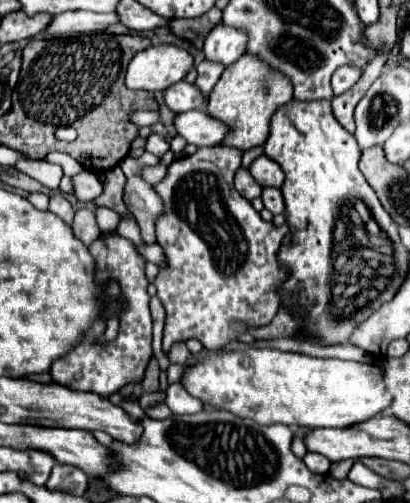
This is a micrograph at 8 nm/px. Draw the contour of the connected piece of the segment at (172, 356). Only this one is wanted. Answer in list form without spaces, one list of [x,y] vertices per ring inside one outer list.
[[[181,341],[181,343],[175,343],[173,347],[171,347],[171,351],[169,351],[169,361],[171,363],[185,363],[187,359],[191,357],[191,353],[189,353],[189,349],[187,349],[187,345]]]

